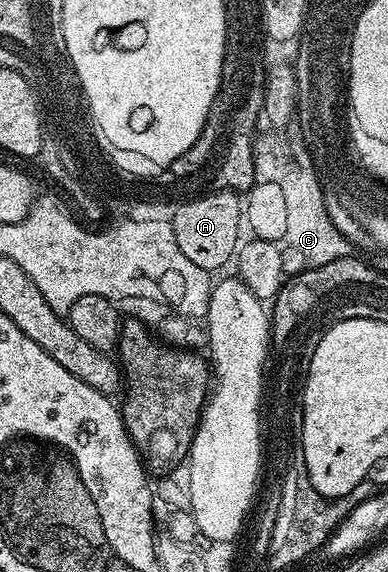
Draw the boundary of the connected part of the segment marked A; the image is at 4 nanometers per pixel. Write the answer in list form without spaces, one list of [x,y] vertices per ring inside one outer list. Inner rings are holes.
[[[214,190],[211,193],[211,196],[199,195],[189,207],[182,205],[181,211],[172,219],[176,242],[180,250],[184,250],[184,258],[207,270],[224,267],[226,259],[235,255],[240,244],[238,224],[240,228],[244,220],[243,205],[234,192]]]

